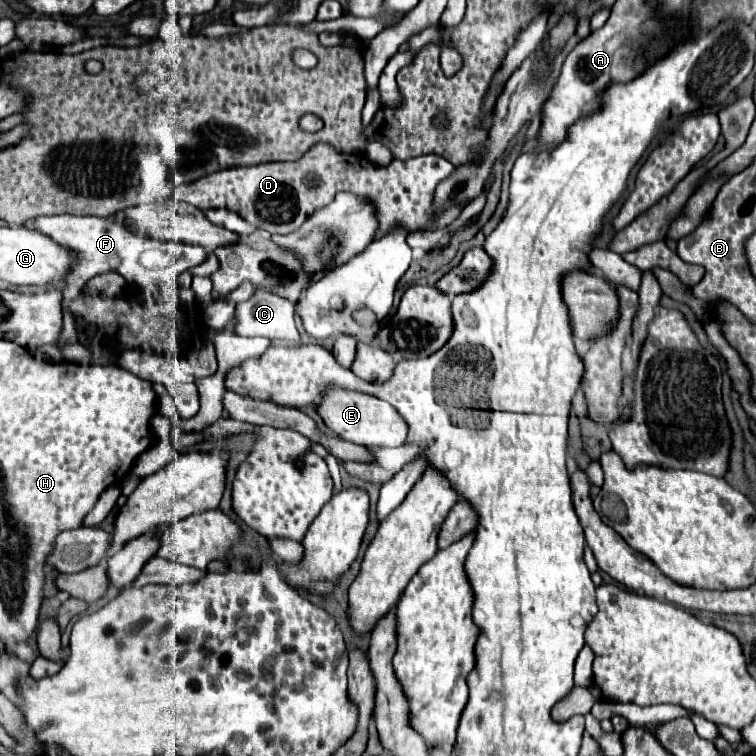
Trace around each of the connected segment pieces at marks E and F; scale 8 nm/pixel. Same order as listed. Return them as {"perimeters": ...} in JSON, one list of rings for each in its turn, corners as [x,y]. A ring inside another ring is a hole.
{"perimeters":[[[[329,385],[321,397],[321,403],[317,405],[317,413],[335,435],[357,445],[399,447],[407,439],[407,425],[403,423],[403,419],[399,419],[399,413],[387,401],[361,391],[349,391],[337,385]]],[[[53,215],[53,217],[37,217],[35,229],[43,235],[51,237],[61,247],[69,249],[75,257],[73,267],[67,271],[63,297],[75,299],[83,285],[107,271],[121,273],[127,283],[137,287],[147,287],[155,283],[167,283],[175,281],[183,271],[189,271],[195,265],[201,265],[207,259],[207,249],[199,245],[187,245],[187,243],[159,243],[155,239],[143,239],[127,231],[125,227],[119,227],[111,217],[99,219],[99,217],[75,217],[75,215]]]]}

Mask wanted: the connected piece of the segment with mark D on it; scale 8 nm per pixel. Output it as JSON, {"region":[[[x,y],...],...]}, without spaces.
{"region":[[[315,143],[297,161],[223,169],[193,183],[175,187],[173,197],[175,201],[185,201],[203,211],[229,209],[257,229],[287,235],[289,231],[297,231],[315,207],[331,203],[337,191],[355,191],[375,203],[381,225],[377,233],[379,237],[387,227],[391,227],[391,223],[403,223],[407,231],[427,227],[431,221],[431,193],[451,171],[455,171],[455,167],[437,155],[421,155],[407,161],[393,159],[389,167],[379,167],[363,155],[337,153],[327,143]]]}

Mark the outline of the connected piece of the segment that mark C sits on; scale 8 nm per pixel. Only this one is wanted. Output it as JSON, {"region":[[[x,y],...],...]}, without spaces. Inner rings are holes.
{"region":[[[255,287],[247,301],[235,309],[235,331],[243,337],[269,337],[269,339],[299,339],[295,327],[295,305],[265,287]]]}

